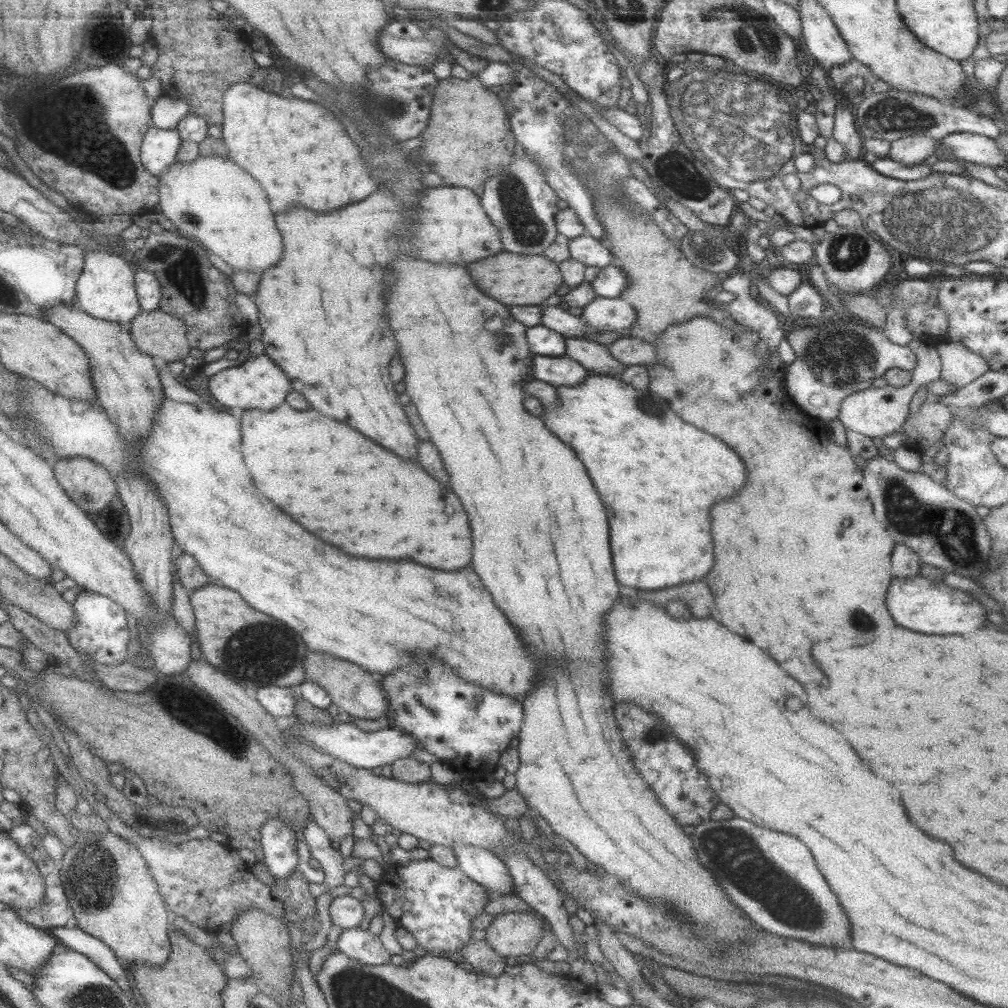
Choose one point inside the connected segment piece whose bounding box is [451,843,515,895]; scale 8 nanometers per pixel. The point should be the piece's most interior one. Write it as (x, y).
(480, 865)

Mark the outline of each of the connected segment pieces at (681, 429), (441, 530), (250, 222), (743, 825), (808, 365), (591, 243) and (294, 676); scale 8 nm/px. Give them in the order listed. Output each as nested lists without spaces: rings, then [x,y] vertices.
[[[589,372],[578,385],[558,386],[555,387],[555,390],[560,401],[552,407],[543,406],[541,419],[547,430],[550,430],[563,444],[571,447],[571,450],[575,452],[575,456],[583,462],[585,470],[591,474],[589,478],[591,478],[595,490],[599,492],[599,496],[603,500],[603,506],[605,506],[605,512],[607,512],[609,536],[611,536],[611,554],[613,554],[613,568],[615,568],[613,572],[615,572],[615,578],[617,578],[617,583],[621,588],[657,590],[677,586],[681,582],[689,582],[689,580],[705,576],[707,570],[713,564],[713,552],[711,552],[713,544],[711,544],[711,534],[709,534],[709,512],[707,512],[707,508],[715,500],[729,498],[741,488],[745,472],[743,472],[743,464],[737,458],[737,454],[729,446],[725,446],[721,440],[713,438],[711,434],[705,434],[701,430],[697,430],[695,426],[691,426],[691,424],[683,422],[679,416],[675,416],[669,410],[669,404],[659,395],[651,392],[648,388],[635,388],[623,382],[619,376]]]
[[[279,404],[275,410],[247,409],[241,416],[241,454],[253,486],[311,534],[349,556],[371,560],[407,560],[435,570],[455,570],[471,560],[471,532],[461,502],[439,486],[419,464],[403,462],[373,444],[357,430],[321,416],[315,410],[293,410]]]
[[[198,156],[184,163],[175,160],[167,166],[167,172],[157,178],[156,191],[156,210],[170,220],[179,234],[197,240],[233,270],[261,274],[281,258],[281,236],[263,190],[229,158]]]
[[[733,817],[723,820],[706,820],[694,826],[690,834],[696,857],[710,870],[724,893],[736,904],[747,918],[763,931],[789,939],[805,941],[812,945],[849,949],[850,928],[848,918],[837,897],[816,867],[811,853],[803,842],[793,836],[779,834],[773,830],[757,826],[744,818]]]
[[[834,318],[821,324],[798,321],[786,331],[785,339],[793,349],[795,358],[791,364],[783,368],[782,386],[803,412],[823,421],[837,419],[843,398],[854,392],[867,390],[872,379],[883,376],[888,368],[911,371],[915,366],[915,357],[909,348],[888,341],[881,331],[855,319],[843,322]]]
[[[589,234],[568,239],[569,257],[585,266],[597,266],[602,269],[612,262],[612,256],[607,246]]]
[[[217,582],[201,586],[189,594],[196,620],[196,639],[200,645],[202,660],[221,670],[229,678],[235,678],[248,689],[250,697],[255,696],[259,686],[298,686],[305,680],[303,658],[308,649],[295,630],[283,626],[283,622],[257,612],[233,590]]]

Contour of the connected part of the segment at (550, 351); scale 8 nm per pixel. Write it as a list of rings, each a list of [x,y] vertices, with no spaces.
[[[543,325],[526,327],[526,341],[533,355],[560,357],[564,355],[565,337]]]

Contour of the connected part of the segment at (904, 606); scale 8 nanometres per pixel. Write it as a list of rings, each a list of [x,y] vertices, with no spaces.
[[[919,574],[911,578],[892,578],[885,594],[885,606],[897,626],[921,634],[963,634],[979,628],[985,620],[985,610],[965,591],[923,578]]]

